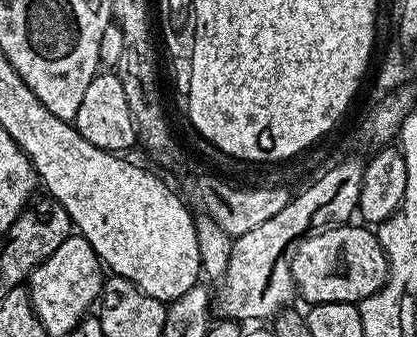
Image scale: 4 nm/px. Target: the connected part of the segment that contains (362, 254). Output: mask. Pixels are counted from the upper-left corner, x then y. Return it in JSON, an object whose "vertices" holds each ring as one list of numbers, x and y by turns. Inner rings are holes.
{"vertices":[[357,222,325,226,320,230,310,231,292,245,287,263,291,270,296,295,300,299,302,296,309,306,327,302,360,305,361,301,371,298,389,280,389,259,379,242,376,231]]}

